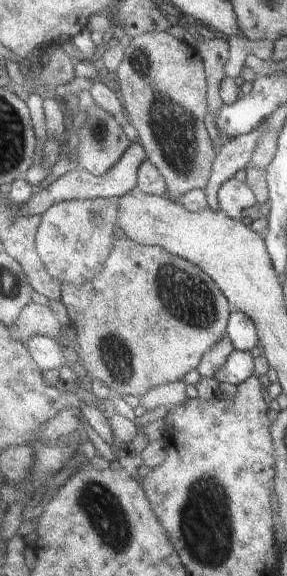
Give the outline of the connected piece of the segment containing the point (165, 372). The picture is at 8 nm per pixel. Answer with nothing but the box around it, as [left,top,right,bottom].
[60,234,234,397]

